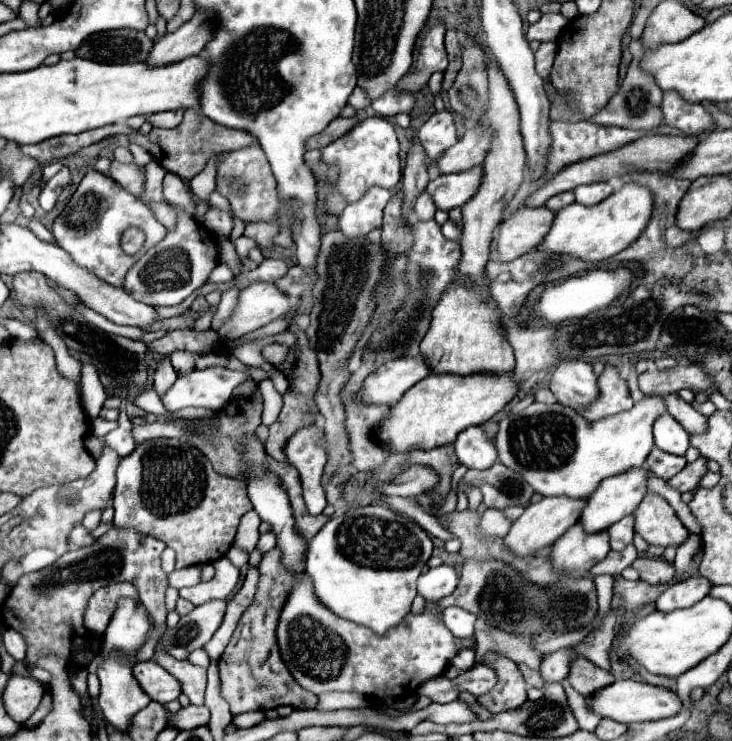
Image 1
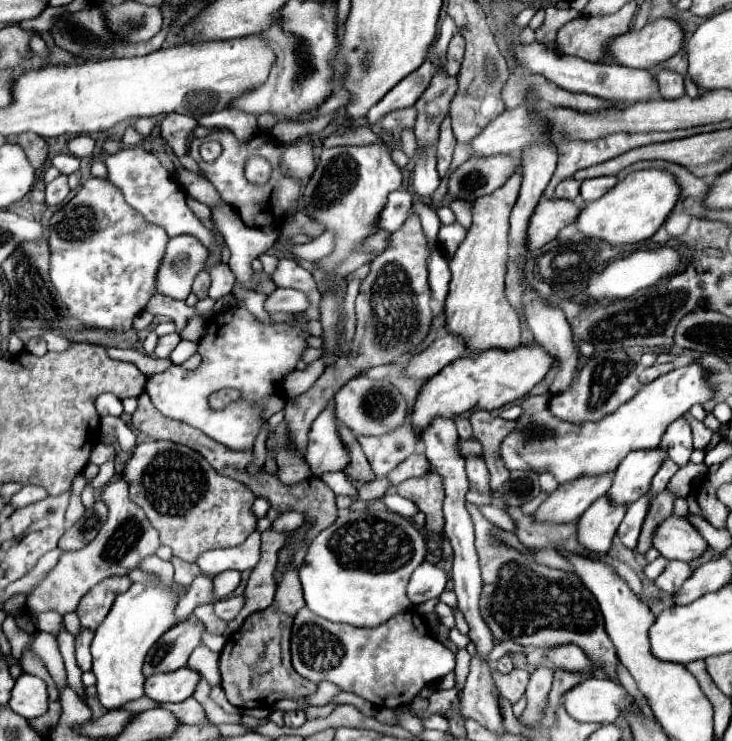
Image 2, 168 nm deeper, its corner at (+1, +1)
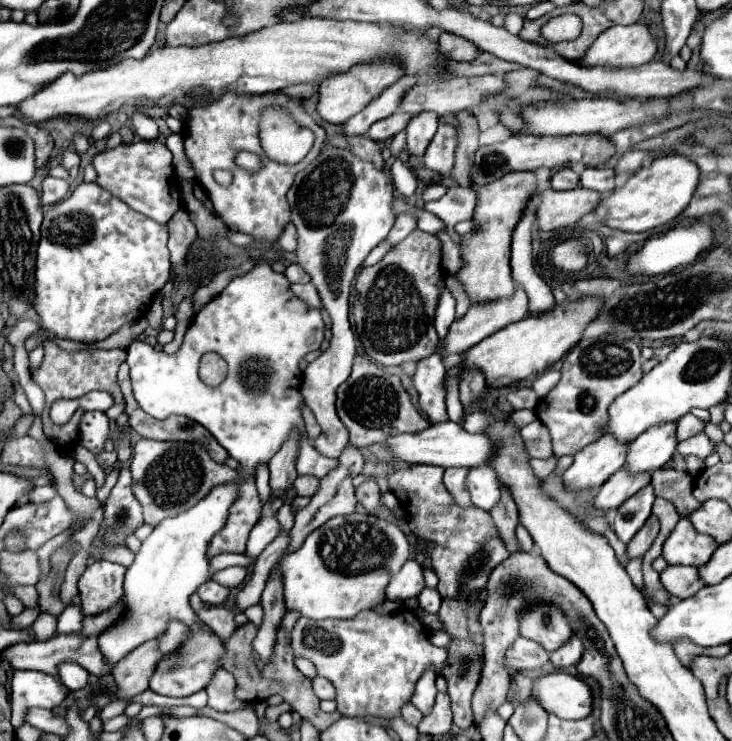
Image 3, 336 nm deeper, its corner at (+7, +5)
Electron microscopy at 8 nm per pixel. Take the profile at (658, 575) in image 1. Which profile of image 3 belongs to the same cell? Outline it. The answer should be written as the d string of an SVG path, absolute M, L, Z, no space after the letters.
M668 565L660 573L660 581L670 595L680 599L692 597L696 591L704 587L704 583L698 579L698 569L686 565Z

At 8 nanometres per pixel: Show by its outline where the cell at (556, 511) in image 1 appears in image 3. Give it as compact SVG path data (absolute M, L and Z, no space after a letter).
M604 435L574 455L574 463L562 475L562 483L568 491L598 489L624 465L624 459L626 445L620 445L612 435Z

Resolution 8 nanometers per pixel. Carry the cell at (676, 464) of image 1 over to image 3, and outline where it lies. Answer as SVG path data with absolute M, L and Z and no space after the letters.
M646 485L618 507L614 519L614 531L622 543L628 543L636 535L636 531L646 523L652 511L652 501L654 501L654 489L652 485Z

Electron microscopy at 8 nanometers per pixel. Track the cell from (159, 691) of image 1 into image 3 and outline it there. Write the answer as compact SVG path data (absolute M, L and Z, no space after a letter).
M194 629L192 639L186 645L182 645L178 649L178 653L168 655L158 663L158 667L156 667L156 671L150 679L150 689L158 695L188 697L188 695L204 689L208 685L208 681L212 679L216 667L220 665L220 655L222 653L224 653L224 643L216 635Z

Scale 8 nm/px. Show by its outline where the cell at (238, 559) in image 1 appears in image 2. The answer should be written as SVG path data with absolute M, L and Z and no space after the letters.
M256 529L244 541L244 545L230 547L230 549L206 551L206 553L200 555L200 559L196 563L204 573L212 573L212 575L218 575L226 569L236 569L236 571L254 569L260 561L260 543L262 543L260 541L260 531Z

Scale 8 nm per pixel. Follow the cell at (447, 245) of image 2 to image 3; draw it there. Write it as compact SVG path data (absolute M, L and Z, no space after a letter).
M440 231L436 233L436 237L440 239L442 243L442 267L448 275L454 275L460 267L462 267L462 259L460 259L460 247L458 243L446 233L446 231Z

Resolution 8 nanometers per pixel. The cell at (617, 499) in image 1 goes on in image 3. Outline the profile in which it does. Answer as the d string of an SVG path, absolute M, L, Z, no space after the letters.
M664 423L648 429L638 439L634 439L626 451L626 469L632 475L662 469L676 451L674 429L676 423Z

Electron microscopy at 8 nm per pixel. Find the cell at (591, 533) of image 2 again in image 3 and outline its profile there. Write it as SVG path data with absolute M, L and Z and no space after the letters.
M624 467L616 471L594 495L594 507L598 511L610 511L618 509L626 499L630 499L636 491L640 491L644 485L648 485L650 473L638 473L630 475Z

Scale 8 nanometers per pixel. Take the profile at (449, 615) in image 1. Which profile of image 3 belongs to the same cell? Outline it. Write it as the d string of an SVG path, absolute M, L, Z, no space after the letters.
M426 587L420 595L418 595L418 601L420 601L420 607L426 611L426 613L432 613L436 615L438 609L440 609L440 603L442 603L442 597L436 589L430 589Z

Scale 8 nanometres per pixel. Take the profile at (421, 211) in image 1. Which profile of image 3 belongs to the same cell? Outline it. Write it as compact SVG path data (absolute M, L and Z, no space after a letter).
M420 113L410 119L406 127L406 143L412 157L418 157L418 159L424 157L424 151L430 145L436 129L438 129L436 113Z

